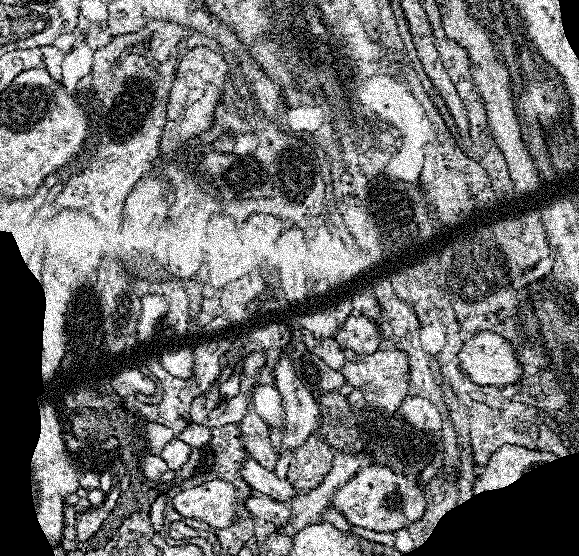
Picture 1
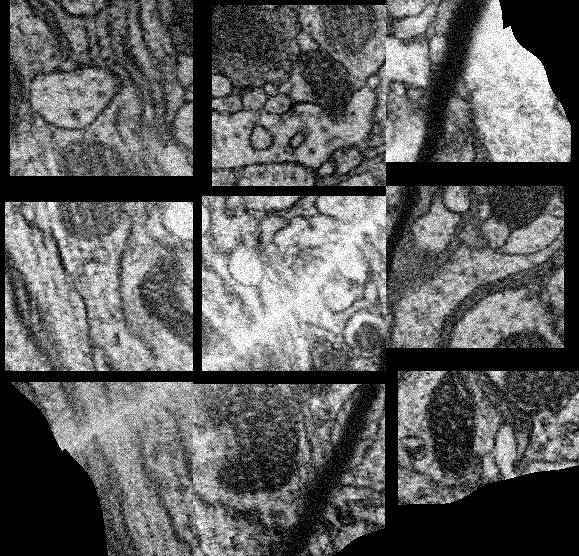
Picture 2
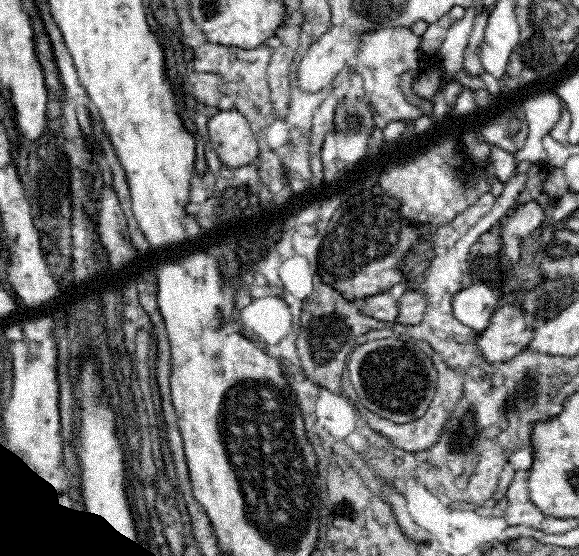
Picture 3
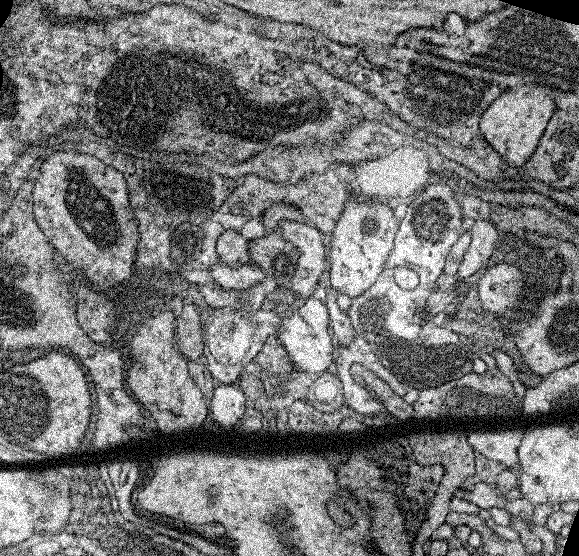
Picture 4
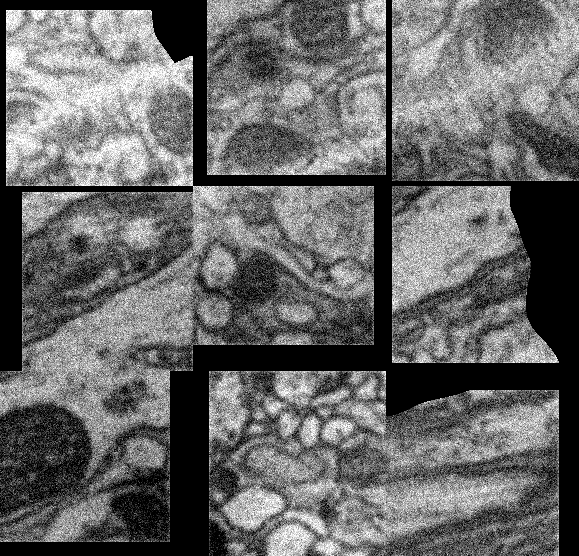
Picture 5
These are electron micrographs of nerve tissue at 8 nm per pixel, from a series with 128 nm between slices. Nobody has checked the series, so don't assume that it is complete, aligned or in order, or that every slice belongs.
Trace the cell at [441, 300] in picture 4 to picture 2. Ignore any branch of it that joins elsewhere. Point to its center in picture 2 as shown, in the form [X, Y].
[282, 104]

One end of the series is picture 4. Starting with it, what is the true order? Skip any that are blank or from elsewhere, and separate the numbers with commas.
4, 2, 1, 3, 5

